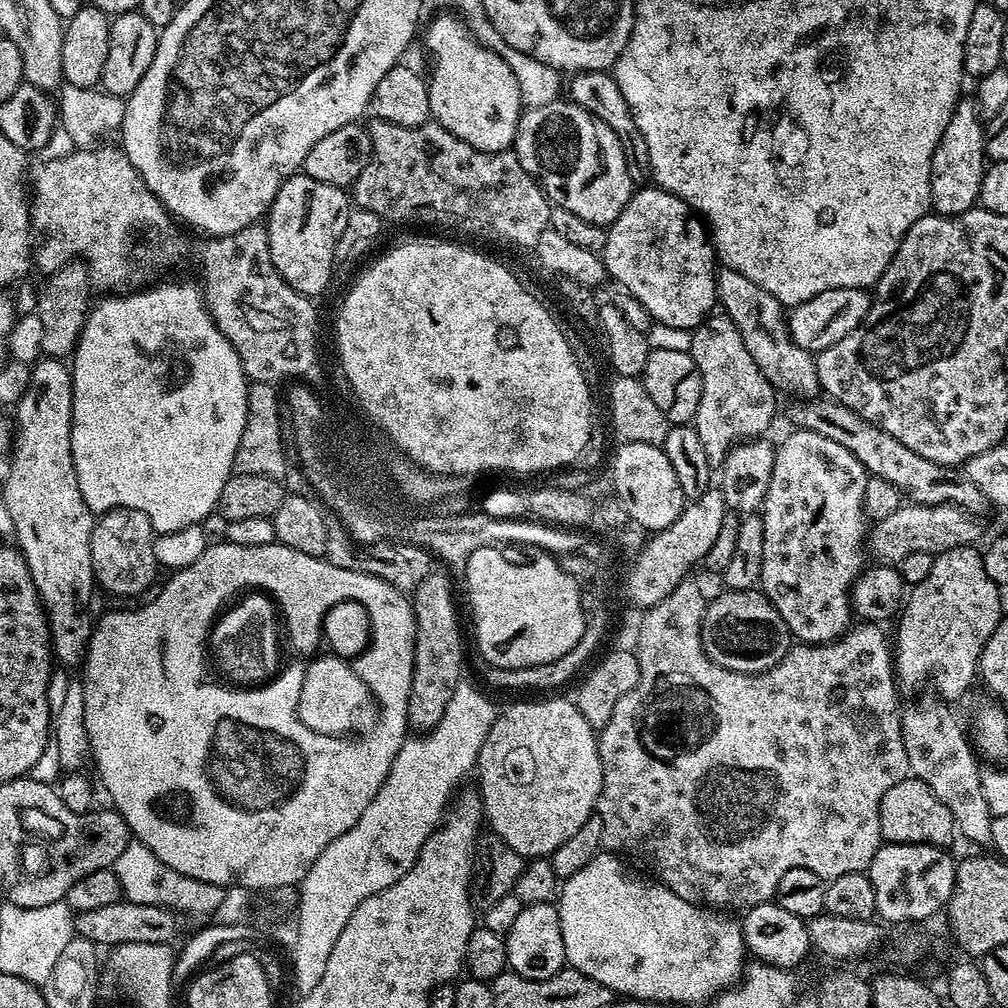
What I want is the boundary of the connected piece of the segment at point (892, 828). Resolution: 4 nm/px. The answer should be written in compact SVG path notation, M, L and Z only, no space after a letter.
M907 776L902 782L895 783L894 786L886 790L879 804L879 828L881 837L891 844L930 844L936 847L949 847L953 838L956 838L956 824L953 822L953 815L950 810L943 806L934 792L920 779Z

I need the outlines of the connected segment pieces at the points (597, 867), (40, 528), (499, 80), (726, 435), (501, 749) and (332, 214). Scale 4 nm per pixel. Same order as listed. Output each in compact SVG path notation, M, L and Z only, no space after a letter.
M601 850L597 856L590 858L590 862L586 862L586 866L582 866L582 870L578 870L578 874L563 881L558 893L558 907L565 961L582 974L594 978L594 982L602 982L602 986L614 994L633 1000L647 1000L652 1006L707 1005L724 989L733 987L743 977L746 967L741 921L731 920L728 917L731 915L723 911L686 902L664 884L643 880L628 872L623 862L619 855Z
M40 358L36 365L33 363L28 389L14 405L14 412L14 447L10 453L12 469L4 480L2 502L6 510L10 510L15 543L24 554L24 561L48 614L55 659L59 663L61 660L64 664L79 665L94 627L94 617L88 609L94 589L90 554L94 513L90 506L86 506L82 490L78 490L76 468L72 464L72 374L69 365L60 358Z
M436 14L428 24L428 29L423 29L422 40L432 55L436 65L432 68L432 76L427 77L428 93L430 94L431 119L440 124L450 134L462 138L470 146L483 152L507 152L515 145L516 127L520 124L522 105L518 82L514 79L514 70L498 58L496 52L484 48L476 41L476 37L468 31L468 25L461 17L455 14Z
M713 314L692 332L691 354L698 366L698 374L702 374L702 402L698 402L694 427L698 439L702 441L702 450L706 450L706 458L713 466L719 466L735 444L763 437L767 433L764 431L771 426L772 415L776 412L777 389L773 381L764 377L758 362L750 358L750 350L746 350L746 342L742 342L742 334L738 334L738 326L734 326L729 316Z
M524 700L501 711L482 742L475 775L480 775L478 791L484 804L487 827L525 858L548 858L562 842L567 842L585 824L600 803L602 758L597 733L582 718L575 703L568 700Z
M297 174L290 177L278 190L266 217L268 241L270 242L270 258L274 258L274 266L278 274L282 274L285 282L303 296L316 298L316 295L332 280L332 266L337 263L335 246L338 238L346 229L350 211L350 196L343 188L335 188L326 182L318 182L314 178Z

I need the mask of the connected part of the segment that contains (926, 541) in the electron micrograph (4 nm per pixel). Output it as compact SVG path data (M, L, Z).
M911 502L901 503L894 514L886 514L886 518L875 521L866 537L866 548L877 557L879 563L899 566L906 554L925 552L937 557L946 550L955 548L971 548L980 536L979 515L956 504L939 504L938 506L922 506Z

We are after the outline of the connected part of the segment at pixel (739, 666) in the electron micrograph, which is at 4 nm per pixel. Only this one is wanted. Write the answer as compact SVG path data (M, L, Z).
M747 588L741 592L724 590L721 593L721 596L716 596L713 600L711 597L707 601L702 626L700 627L702 646L708 657L726 670L751 672L753 674L770 670L778 662L782 662L782 658L788 652L794 637L788 631L786 622L782 622L782 614L778 614L778 610L774 610L774 606L769 602L763 591L756 588Z

